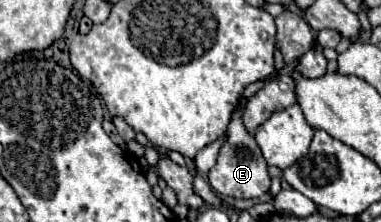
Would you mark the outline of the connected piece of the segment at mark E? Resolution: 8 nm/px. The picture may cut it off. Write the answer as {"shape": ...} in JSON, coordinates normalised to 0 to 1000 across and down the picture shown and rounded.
{"shape":[[[622,482],[596,581],[591,581],[591,608],[585,608],[591,635],[575,671],[570,734],[549,770],[543,806],[549,806],[549,833],[580,878],[617,887],[617,896],[675,896],[675,887],[690,887],[706,860],[711,797],[701,779],[701,725],[685,698],[685,671],[680,671],[669,617],[638,563],[633,527],[638,527],[638,491]]]}

